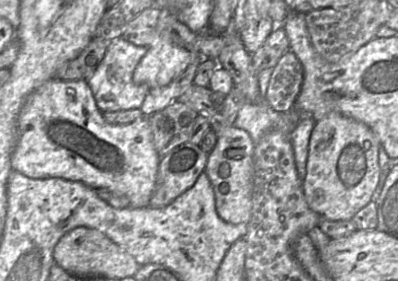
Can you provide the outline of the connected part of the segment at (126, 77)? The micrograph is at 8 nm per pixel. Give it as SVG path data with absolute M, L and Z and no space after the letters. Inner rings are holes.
M117 37L108 43L104 58L87 80L96 105L101 112L141 109L150 88L146 84L135 84L132 77L136 66L146 54L147 49L144 46L135 46L122 37Z

